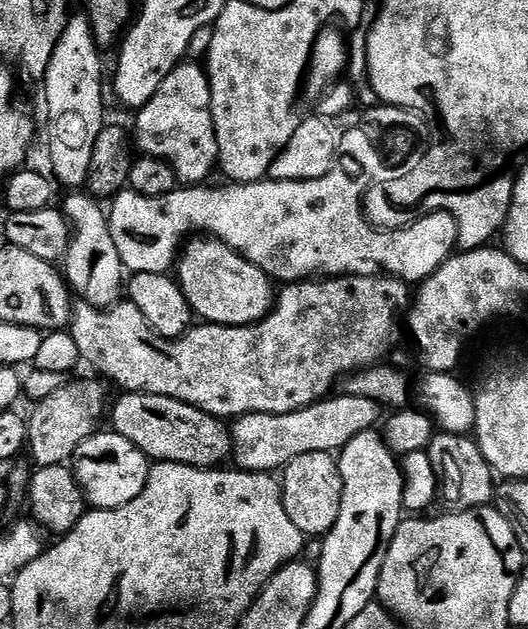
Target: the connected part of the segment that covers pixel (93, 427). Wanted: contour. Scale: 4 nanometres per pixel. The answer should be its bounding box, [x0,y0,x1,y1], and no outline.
[28,378,106,467]

